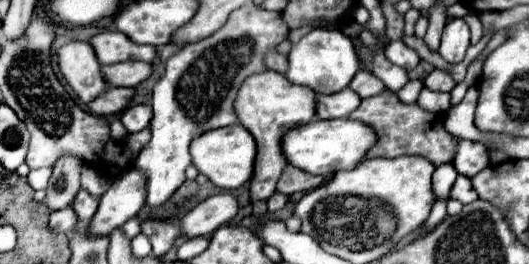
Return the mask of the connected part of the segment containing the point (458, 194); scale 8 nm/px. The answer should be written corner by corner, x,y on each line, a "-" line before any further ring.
458,176
456,182
454,182
454,186
452,186
450,198
460,200
462,204
470,204
470,202
478,200
478,194
474,194
474,188
472,188
470,178
466,178
466,176

